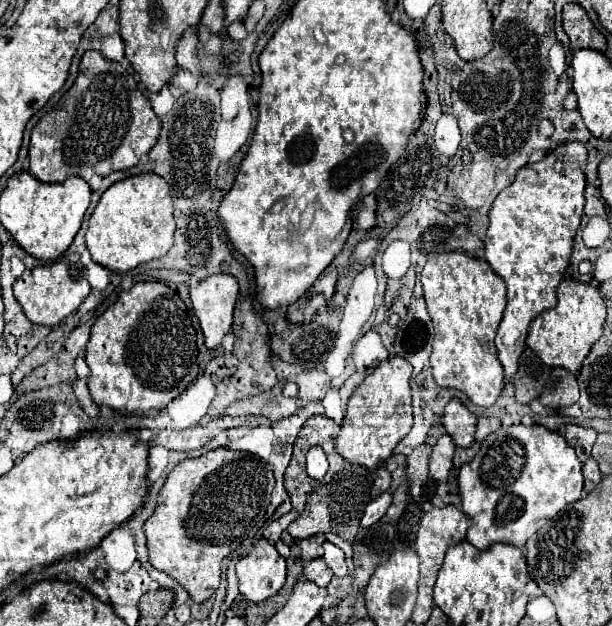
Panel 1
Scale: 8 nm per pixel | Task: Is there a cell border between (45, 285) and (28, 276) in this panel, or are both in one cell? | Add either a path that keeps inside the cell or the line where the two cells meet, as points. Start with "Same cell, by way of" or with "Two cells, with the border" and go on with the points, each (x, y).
Same cell, by way of (30, 287)

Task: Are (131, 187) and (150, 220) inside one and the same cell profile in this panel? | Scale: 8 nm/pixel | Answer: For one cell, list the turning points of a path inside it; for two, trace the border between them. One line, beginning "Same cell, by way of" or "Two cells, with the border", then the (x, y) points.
Same cell, by way of (139, 204)

